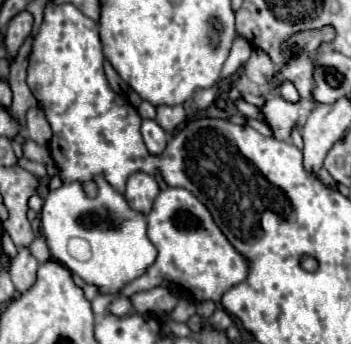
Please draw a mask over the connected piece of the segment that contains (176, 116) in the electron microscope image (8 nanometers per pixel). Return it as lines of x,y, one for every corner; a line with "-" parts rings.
158,106
156,108
156,122
166,130
174,132
180,124
186,122
186,110
184,106

